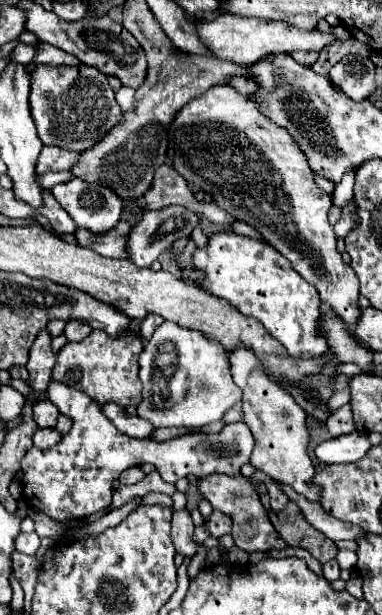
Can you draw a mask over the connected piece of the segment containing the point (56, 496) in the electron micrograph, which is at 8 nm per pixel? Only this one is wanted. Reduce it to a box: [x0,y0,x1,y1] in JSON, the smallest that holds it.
[22,382,254,522]

